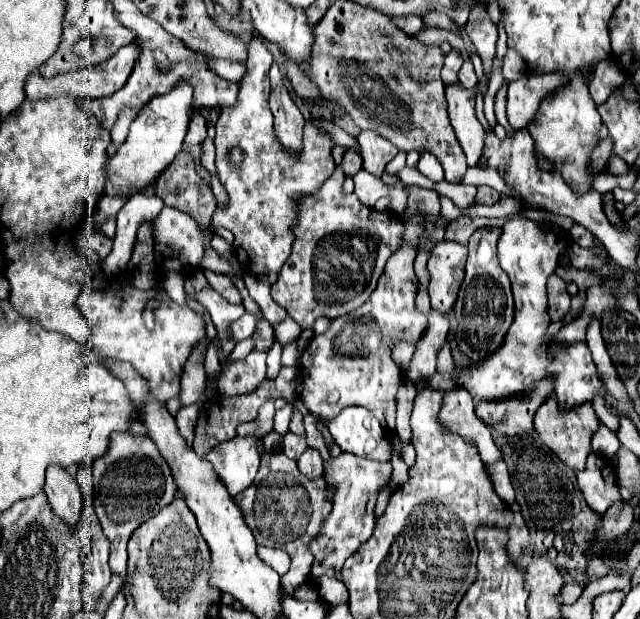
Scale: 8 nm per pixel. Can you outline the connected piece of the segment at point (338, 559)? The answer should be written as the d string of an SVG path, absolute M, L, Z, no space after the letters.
M343 453L327 461L325 479L327 483L335 485L337 491L335 491L335 499L332 501L333 509L329 519L325 521L323 533L311 543L311 551L315 555L313 569L311 569L313 577L319 577L319 575L335 577L337 569L343 567L345 559L351 557L361 547L361 543L365 543L371 537L375 527L373 509L375 509L377 491L389 481L389 477L391 477L391 465L383 461L369 461L363 457L355 457L351 453Z

